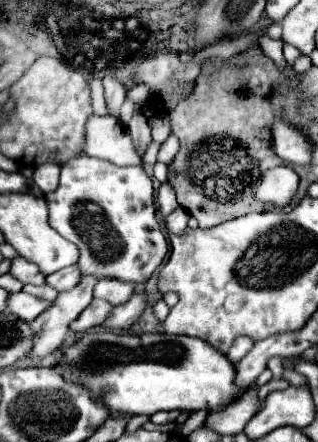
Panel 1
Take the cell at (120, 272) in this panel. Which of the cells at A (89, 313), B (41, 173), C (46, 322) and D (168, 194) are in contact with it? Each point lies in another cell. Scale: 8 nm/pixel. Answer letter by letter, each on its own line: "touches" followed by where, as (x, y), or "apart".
A: apart
B: touches (58, 182)
C: touches (91, 274)
D: touches (155, 202)

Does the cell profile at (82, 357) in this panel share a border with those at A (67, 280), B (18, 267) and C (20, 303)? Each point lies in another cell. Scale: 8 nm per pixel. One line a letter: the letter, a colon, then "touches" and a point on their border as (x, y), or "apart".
A: apart
B: apart
C: apart

